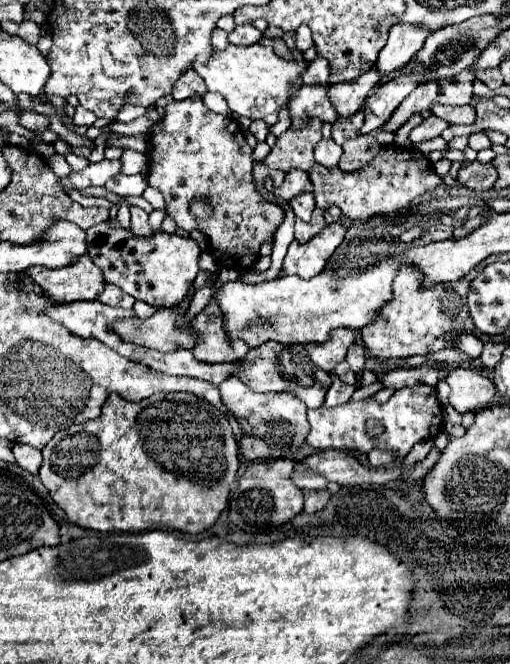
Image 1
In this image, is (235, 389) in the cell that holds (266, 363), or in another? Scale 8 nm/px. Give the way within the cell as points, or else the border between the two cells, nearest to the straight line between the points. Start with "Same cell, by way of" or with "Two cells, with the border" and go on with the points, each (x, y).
Two cells, with the border (231, 376), (241, 379), (255, 392), (291, 393), (297, 396), (298, 399), (301, 399), (302, 403), (306, 404), (307, 410)

